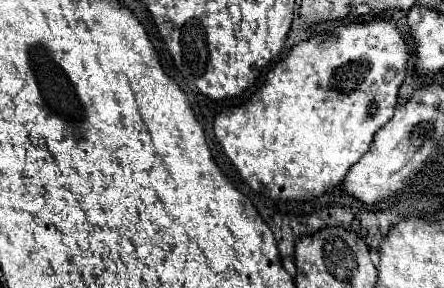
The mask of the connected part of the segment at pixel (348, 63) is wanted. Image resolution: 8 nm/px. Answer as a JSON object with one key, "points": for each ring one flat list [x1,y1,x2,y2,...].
{"points":[[376,18,370,22,348,22,348,24,338,24,332,28,332,32,322,32,316,36,310,36,306,42,296,44,290,48,288,56,282,58,280,62,276,62,268,74,266,74,266,82,264,86,260,86,248,102,240,104,240,106,230,106,226,110,222,110,216,120,214,120,214,134,222,146,222,150,226,152,226,156,232,160,232,164,236,166,236,170,240,172,240,176,252,186,252,190,270,196,272,200,310,200,320,196,326,188,338,186,344,176,348,174,350,166,356,164,362,154,370,148,374,134,392,118,394,114,394,106,396,106,396,98,398,98,398,88,402,86,404,78,406,78,406,68,408,68,408,58,410,58,410,48,406,38,402,36,402,32,398,30,396,22,392,18]]}

